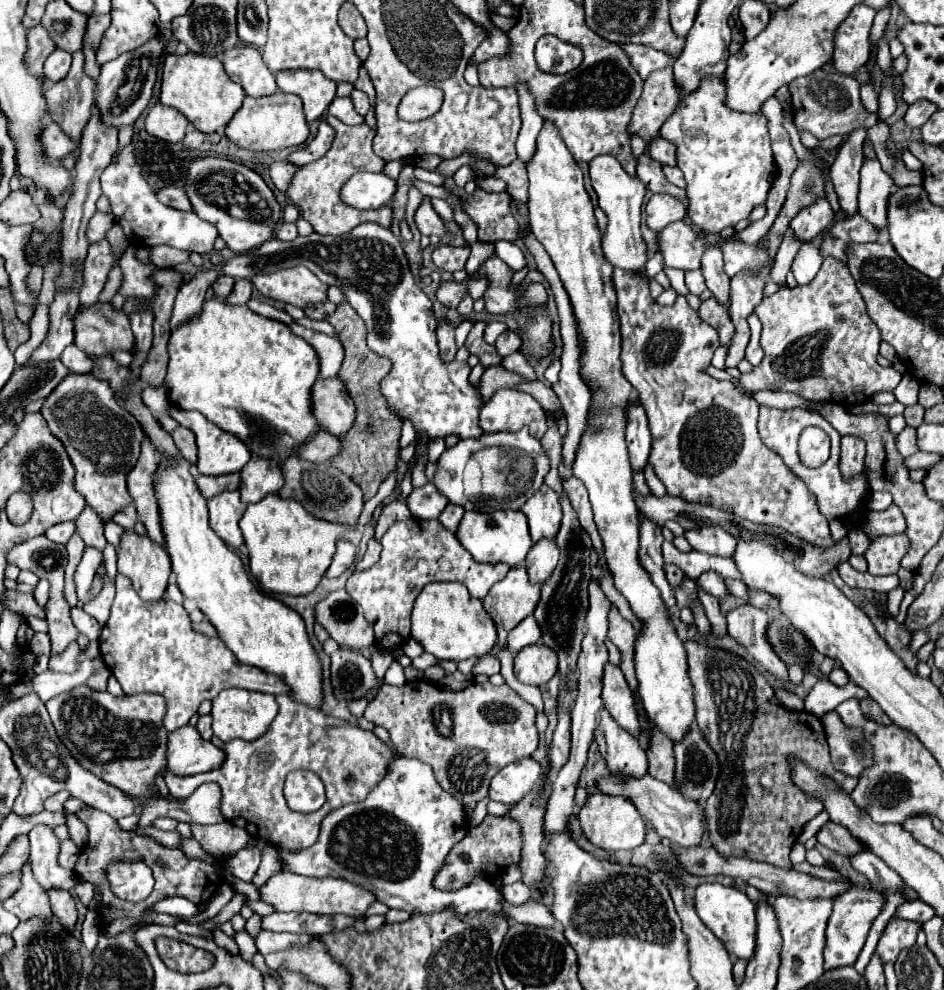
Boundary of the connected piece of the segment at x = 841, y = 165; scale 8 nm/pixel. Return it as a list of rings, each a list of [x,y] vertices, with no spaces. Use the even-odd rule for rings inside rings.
[[[865,126],[853,130],[849,138],[841,144],[839,154],[831,166],[831,182],[839,196],[841,210],[847,218],[857,214],[857,194],[859,194],[859,170],[863,164],[863,142],[867,138]]]

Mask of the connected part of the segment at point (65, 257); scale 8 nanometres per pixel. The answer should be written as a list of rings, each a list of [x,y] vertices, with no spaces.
[[[93,104],[93,112],[91,118],[81,134],[81,148],[79,148],[79,156],[73,168],[73,176],[75,176],[75,184],[73,184],[73,194],[69,196],[69,202],[65,206],[65,218],[63,218],[63,240],[61,240],[61,272],[55,278],[55,298],[49,306],[49,314],[51,314],[51,324],[49,324],[49,332],[47,338],[43,340],[43,344],[39,346],[39,350],[35,350],[31,354],[33,364],[45,362],[45,360],[55,360],[61,356],[61,352],[73,344],[73,312],[79,308],[79,290],[83,286],[83,262],[87,258],[87,248],[89,248],[89,240],[85,236],[87,224],[91,220],[91,216],[95,214],[95,202],[101,196],[101,184],[99,184],[99,176],[101,172],[109,166],[113,152],[117,150],[117,128],[115,126],[107,126],[101,120],[99,108],[97,104]]]

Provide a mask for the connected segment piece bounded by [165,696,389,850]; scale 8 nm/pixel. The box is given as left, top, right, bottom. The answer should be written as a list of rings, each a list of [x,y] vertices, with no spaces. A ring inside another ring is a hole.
[[[277,696],[275,700],[279,704],[279,714],[271,722],[267,732],[253,742],[245,742],[245,740],[227,742],[223,746],[227,758],[221,768],[215,768],[215,770],[209,770],[203,774],[195,774],[195,776],[177,776],[177,774],[167,772],[165,782],[169,786],[169,794],[175,800],[185,800],[203,782],[217,782],[223,792],[221,810],[229,822],[245,828],[253,838],[263,838],[263,840],[271,842],[273,846],[301,850],[301,848],[309,848],[309,844],[317,842],[319,824],[331,810],[341,808],[351,802],[357,802],[357,800],[363,800],[369,794],[369,788],[373,788],[373,784],[377,784],[377,780],[381,780],[381,776],[385,776],[385,760],[389,760],[389,752],[385,752],[385,742],[381,742],[373,732],[361,730],[355,722],[347,722],[347,720],[329,716],[321,708],[311,708],[311,706],[299,704],[299,702],[291,700],[291,696]],[[299,768],[315,772],[327,788],[327,802],[317,812],[301,814],[301,812],[289,810],[287,806],[283,794],[285,776],[291,770],[299,770]]]

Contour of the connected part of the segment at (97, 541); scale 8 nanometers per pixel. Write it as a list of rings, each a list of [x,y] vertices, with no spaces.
[[[89,506],[85,508],[85,512],[81,512],[81,516],[75,524],[87,546],[103,550],[103,546],[107,544],[107,540],[103,536],[103,524],[101,524],[101,518]]]

